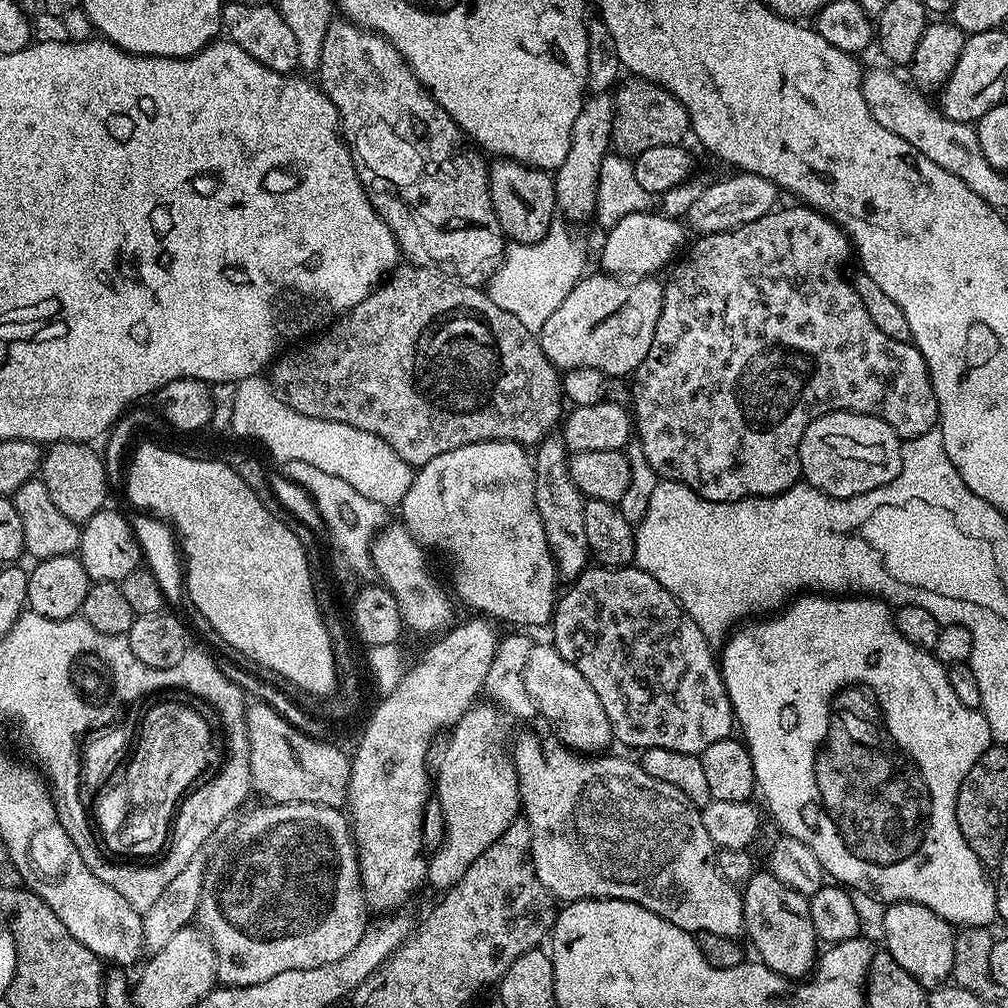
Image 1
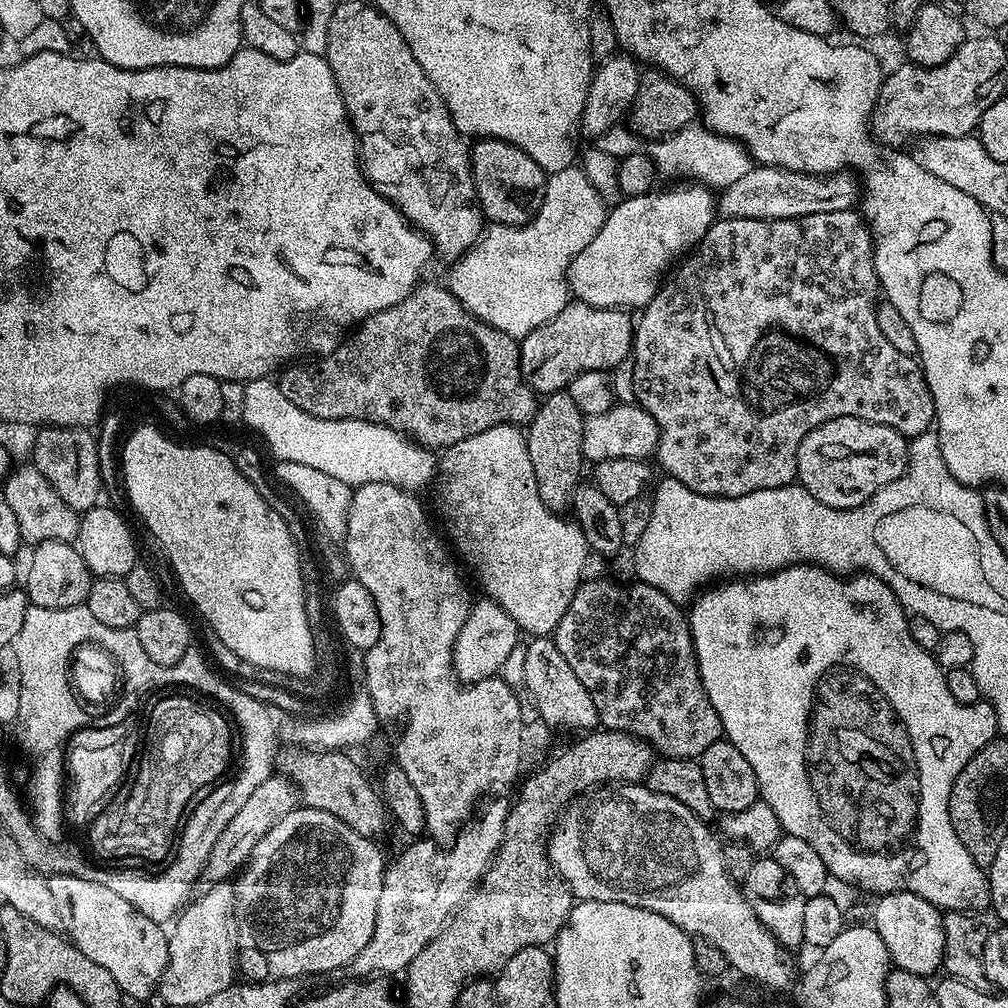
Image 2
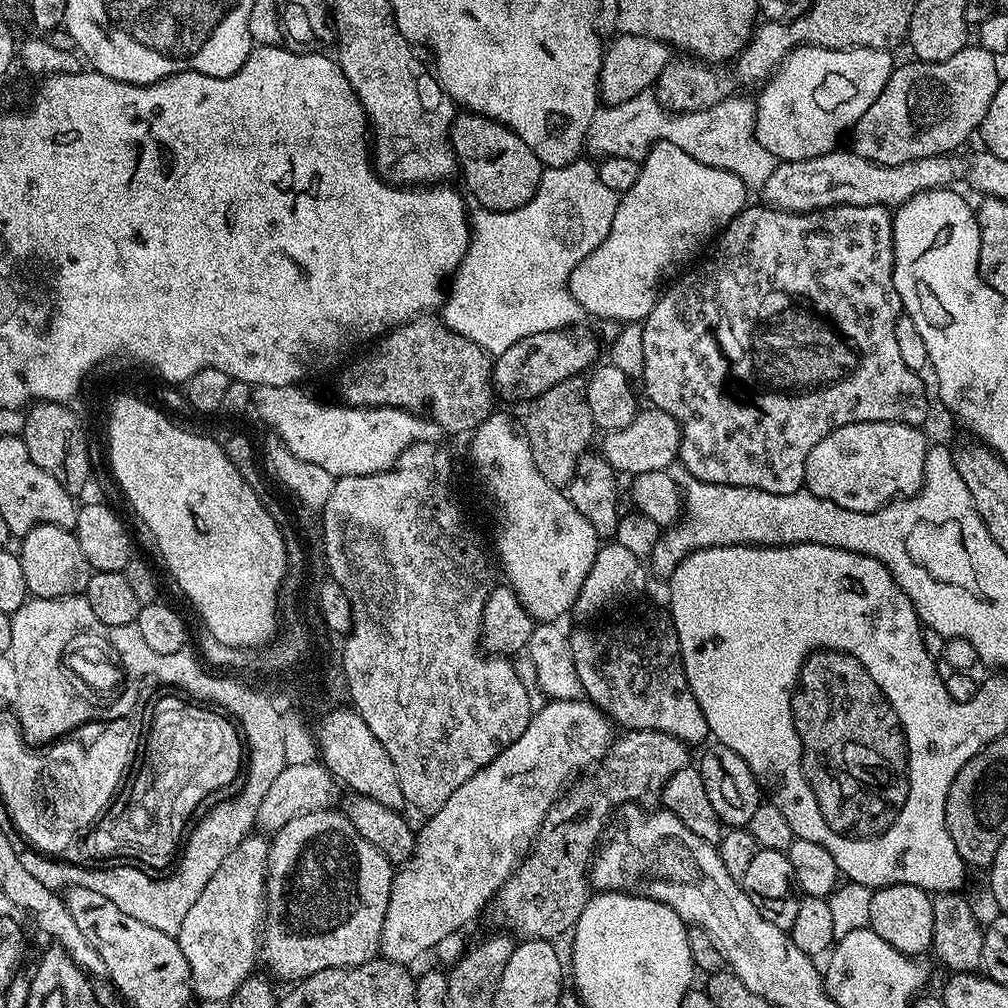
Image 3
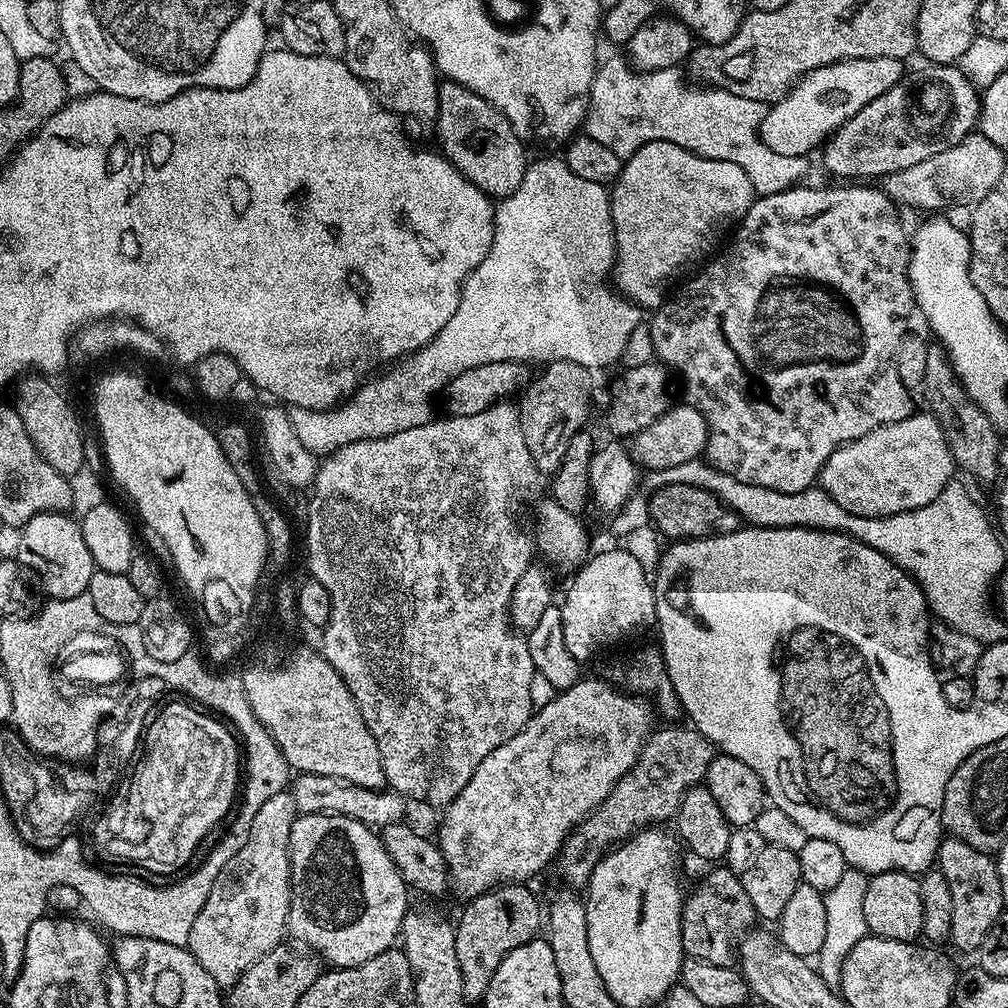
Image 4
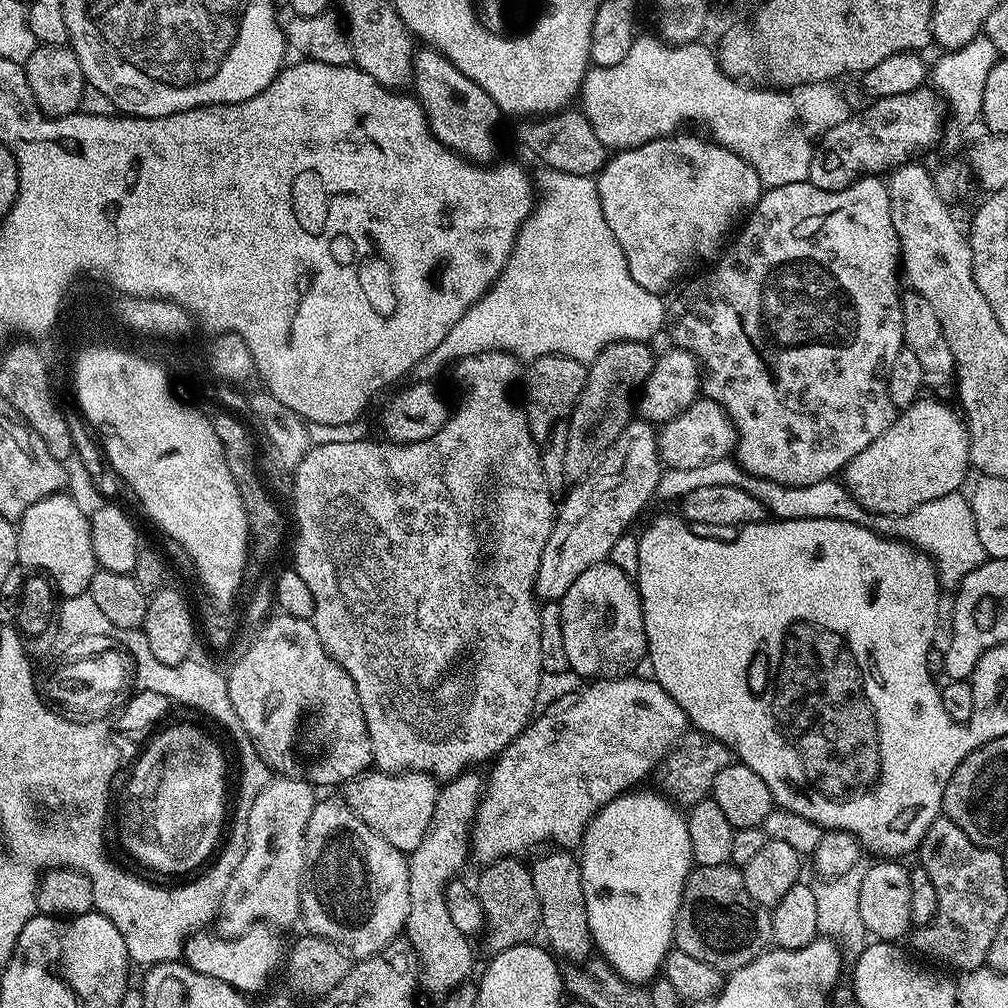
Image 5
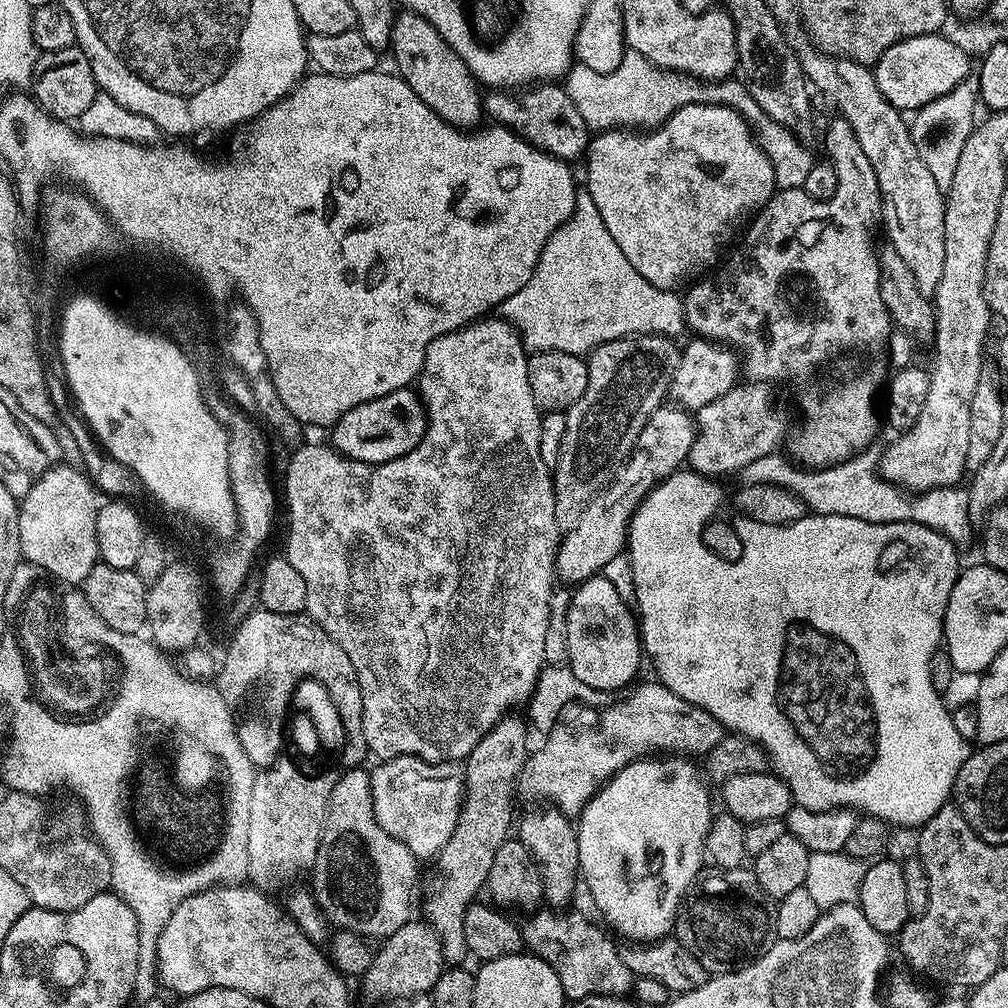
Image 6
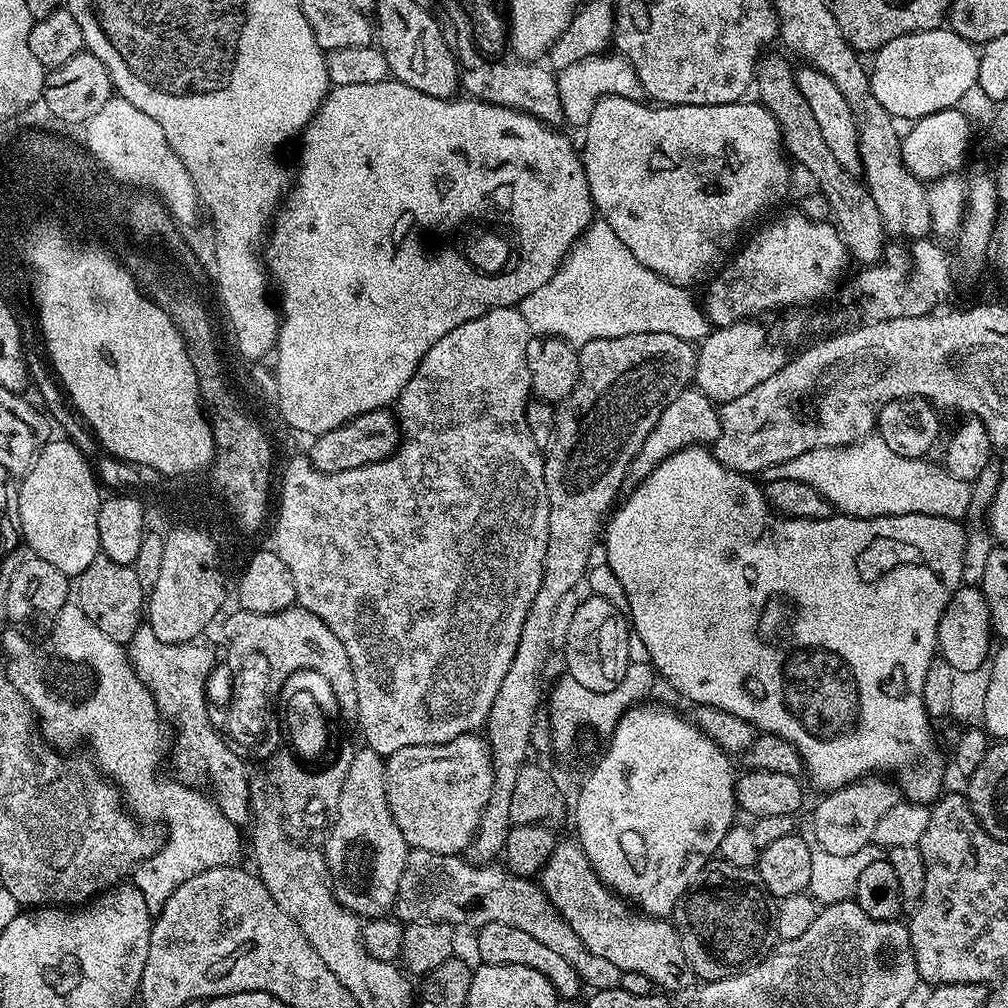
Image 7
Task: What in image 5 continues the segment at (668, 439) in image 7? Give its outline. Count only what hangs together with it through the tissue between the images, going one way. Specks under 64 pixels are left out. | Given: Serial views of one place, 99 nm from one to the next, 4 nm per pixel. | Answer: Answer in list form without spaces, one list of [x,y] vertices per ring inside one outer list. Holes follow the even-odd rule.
[[[633,418],[628,423],[628,428],[616,439],[614,446],[610,446],[610,450],[596,469],[579,481],[573,487],[576,489],[572,493],[569,491],[563,497],[564,504],[562,500],[556,513],[556,525],[550,534],[550,542],[546,542],[546,550],[542,552],[542,562],[538,564],[536,594],[541,601],[559,602],[566,594],[566,590],[570,590],[570,586],[578,582],[579,576],[590,570],[590,566],[605,563],[609,559],[614,544],[632,528],[630,526],[639,518],[640,511],[648,503],[653,503],[661,471],[662,461],[657,429],[647,420]]]

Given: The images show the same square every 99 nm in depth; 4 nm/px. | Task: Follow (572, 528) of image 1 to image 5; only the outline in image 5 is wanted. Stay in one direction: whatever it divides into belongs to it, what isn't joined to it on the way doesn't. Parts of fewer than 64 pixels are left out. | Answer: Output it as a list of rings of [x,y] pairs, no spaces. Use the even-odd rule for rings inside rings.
[[[543,356],[542,358],[531,361],[525,368],[528,369],[525,372],[523,369],[522,372],[522,384],[524,380],[524,400],[522,396],[522,407],[524,413],[528,415],[530,434],[538,442],[544,442],[551,437],[552,431],[556,428],[557,424],[567,421],[571,417],[574,406],[586,386],[588,369],[585,361],[566,358],[565,356]]]

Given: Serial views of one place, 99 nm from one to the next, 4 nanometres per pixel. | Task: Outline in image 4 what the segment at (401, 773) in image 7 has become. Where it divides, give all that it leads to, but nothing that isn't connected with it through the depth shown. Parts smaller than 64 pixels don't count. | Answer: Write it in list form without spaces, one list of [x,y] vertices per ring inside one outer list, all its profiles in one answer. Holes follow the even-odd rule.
[[[301,772],[291,781],[290,791],[296,803],[297,813],[300,814],[323,812],[326,816],[345,816],[367,824],[373,830],[383,830],[386,825],[399,824],[405,819],[404,804],[406,805],[406,800],[400,793],[379,788],[367,788],[366,786],[354,786],[354,782],[346,782],[342,778],[330,778],[313,772]]]

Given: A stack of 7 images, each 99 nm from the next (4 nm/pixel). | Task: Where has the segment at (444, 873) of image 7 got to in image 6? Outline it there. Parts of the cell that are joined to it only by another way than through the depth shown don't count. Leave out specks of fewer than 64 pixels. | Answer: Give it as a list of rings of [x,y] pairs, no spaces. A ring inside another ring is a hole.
[[[544,906],[529,915],[533,916],[529,918],[528,925],[523,925],[522,931],[531,955],[541,956],[545,962],[556,968],[562,990],[569,1001],[594,994],[628,996],[634,977],[630,966],[622,962],[620,948],[615,944],[617,941],[599,923],[591,924],[586,917],[579,916],[576,912],[564,911],[568,910]]]

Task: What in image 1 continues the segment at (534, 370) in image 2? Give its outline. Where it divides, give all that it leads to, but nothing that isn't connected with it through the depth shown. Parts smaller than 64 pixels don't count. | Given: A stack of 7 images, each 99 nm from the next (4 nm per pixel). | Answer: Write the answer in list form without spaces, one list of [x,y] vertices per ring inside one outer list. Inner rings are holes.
[[[607,274],[600,276],[585,275],[562,298],[562,306],[546,318],[546,326],[538,333],[542,354],[557,370],[570,368],[593,368],[604,373],[608,378],[624,378],[635,372],[642,358],[646,358],[646,350],[650,350],[650,342],[654,342],[654,330],[658,326],[658,318],[664,301],[664,284],[656,278],[621,278]]]

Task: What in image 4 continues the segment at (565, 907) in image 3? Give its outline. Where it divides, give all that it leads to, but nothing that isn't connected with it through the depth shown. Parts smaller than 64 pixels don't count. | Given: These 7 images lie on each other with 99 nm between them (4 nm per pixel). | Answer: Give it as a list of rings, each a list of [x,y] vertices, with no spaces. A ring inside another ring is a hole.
[[[664,726],[661,730],[653,731],[652,735],[644,742],[640,749],[634,766],[618,781],[614,790],[605,798],[599,808],[595,808],[591,814],[577,824],[572,835],[564,842],[560,849],[558,865],[560,864],[560,876],[565,880],[567,887],[572,890],[580,890],[587,885],[594,866],[603,858],[604,853],[613,847],[614,842],[623,842],[629,836],[635,836],[637,832],[649,827],[663,825],[663,820],[671,821],[680,808],[682,798],[686,790],[697,787],[703,781],[705,774],[714,755],[714,745],[700,732],[691,726]]]

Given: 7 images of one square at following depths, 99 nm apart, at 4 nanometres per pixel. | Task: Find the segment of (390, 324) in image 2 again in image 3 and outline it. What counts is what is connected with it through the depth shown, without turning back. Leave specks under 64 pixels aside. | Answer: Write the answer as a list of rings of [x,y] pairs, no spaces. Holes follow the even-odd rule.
[[[421,314],[393,328],[372,346],[377,348],[354,361],[340,376],[339,399],[349,408],[404,408],[417,414],[425,412],[445,433],[475,432],[494,410],[493,357],[474,342],[450,331],[443,319],[434,317]]]

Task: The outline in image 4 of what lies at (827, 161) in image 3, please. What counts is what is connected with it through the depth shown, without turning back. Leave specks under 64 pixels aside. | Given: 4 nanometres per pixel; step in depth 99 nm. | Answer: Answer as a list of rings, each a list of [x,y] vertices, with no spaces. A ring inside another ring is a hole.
[[[973,134],[960,144],[952,144],[942,154],[934,154],[914,166],[906,166],[906,170],[898,170],[894,174],[883,177],[882,191],[897,205],[905,204],[908,208],[925,208],[928,214],[936,214],[939,208],[952,208],[955,204],[974,206],[1002,178],[1006,171],[1006,154],[990,142],[990,138]]]

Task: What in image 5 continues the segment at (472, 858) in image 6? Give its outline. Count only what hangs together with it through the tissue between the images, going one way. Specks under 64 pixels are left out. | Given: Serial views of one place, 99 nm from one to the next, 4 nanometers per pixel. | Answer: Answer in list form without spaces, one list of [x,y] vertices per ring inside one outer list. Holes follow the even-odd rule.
[[[469,770],[453,780],[447,781],[437,791],[436,805],[434,806],[434,818],[430,818],[430,826],[426,826],[426,834],[422,842],[408,856],[408,873],[410,874],[410,914],[406,925],[406,939],[416,952],[416,959],[420,965],[418,968],[418,984],[432,996],[443,998],[457,988],[459,984],[465,983],[472,972],[472,944],[469,937],[454,926],[448,909],[447,890],[451,880],[461,875],[464,863],[470,860],[470,837],[472,835],[472,824],[476,821],[476,811],[480,805],[480,797],[484,795],[485,781],[479,776],[479,771]]]

